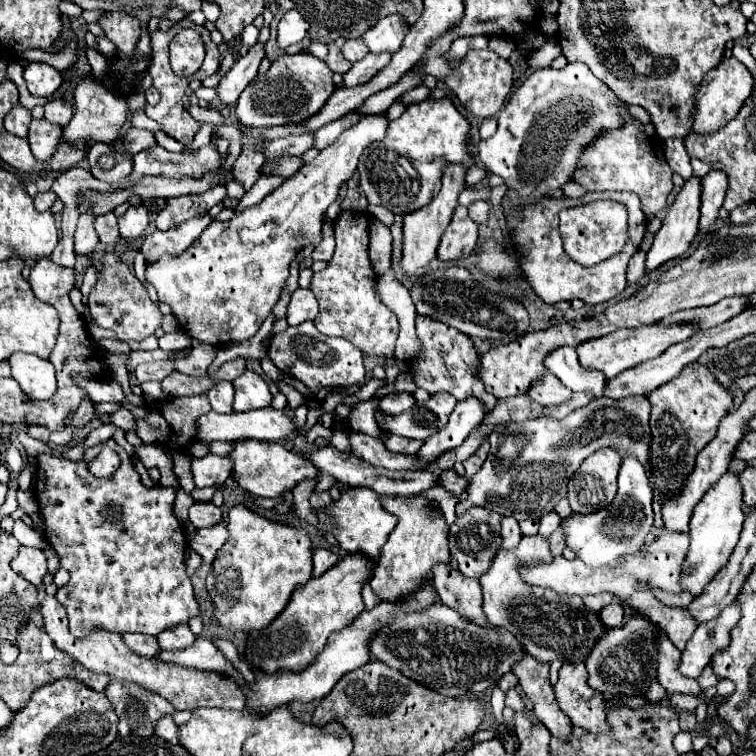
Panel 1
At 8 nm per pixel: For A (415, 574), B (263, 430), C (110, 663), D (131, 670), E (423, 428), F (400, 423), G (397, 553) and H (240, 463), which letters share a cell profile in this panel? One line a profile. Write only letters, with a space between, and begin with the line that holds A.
A G
B
C D
E F
H

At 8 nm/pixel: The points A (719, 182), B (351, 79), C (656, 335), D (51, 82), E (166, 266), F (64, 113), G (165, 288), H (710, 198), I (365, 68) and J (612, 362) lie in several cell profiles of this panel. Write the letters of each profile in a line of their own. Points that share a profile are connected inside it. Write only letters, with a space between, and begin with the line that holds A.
A H
B I
C J
D
E G
F

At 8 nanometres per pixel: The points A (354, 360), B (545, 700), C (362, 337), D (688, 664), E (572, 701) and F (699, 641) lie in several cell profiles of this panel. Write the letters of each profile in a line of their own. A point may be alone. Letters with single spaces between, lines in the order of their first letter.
A
B
C
D F
E

